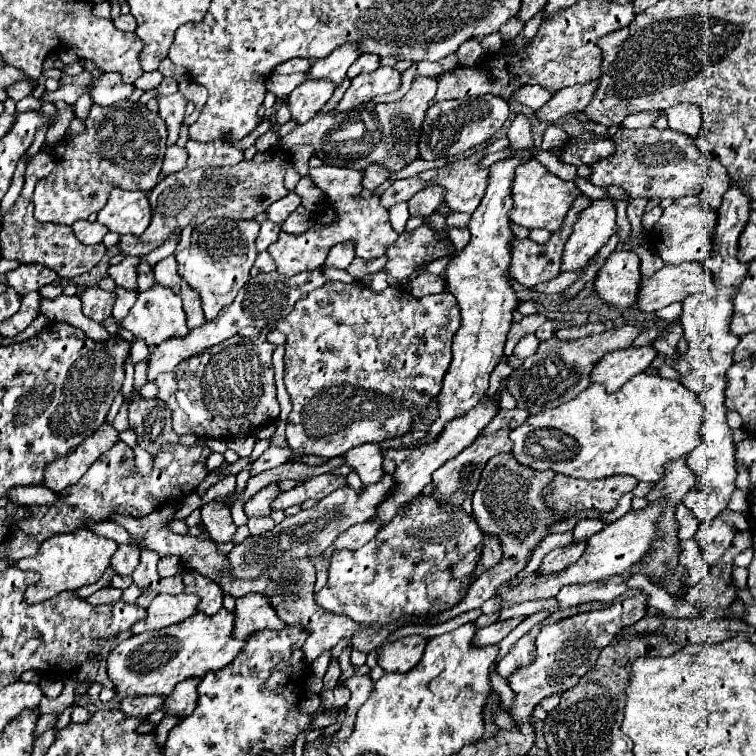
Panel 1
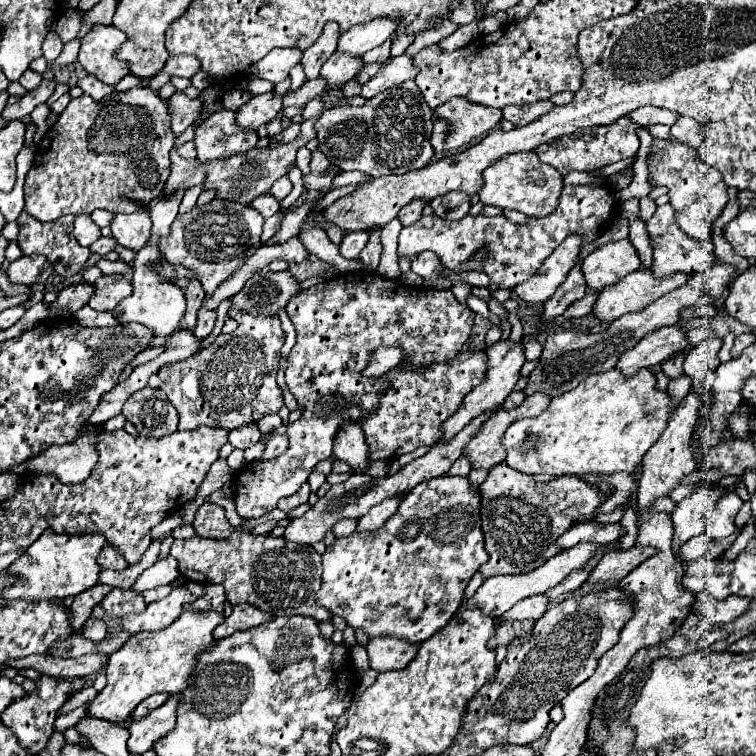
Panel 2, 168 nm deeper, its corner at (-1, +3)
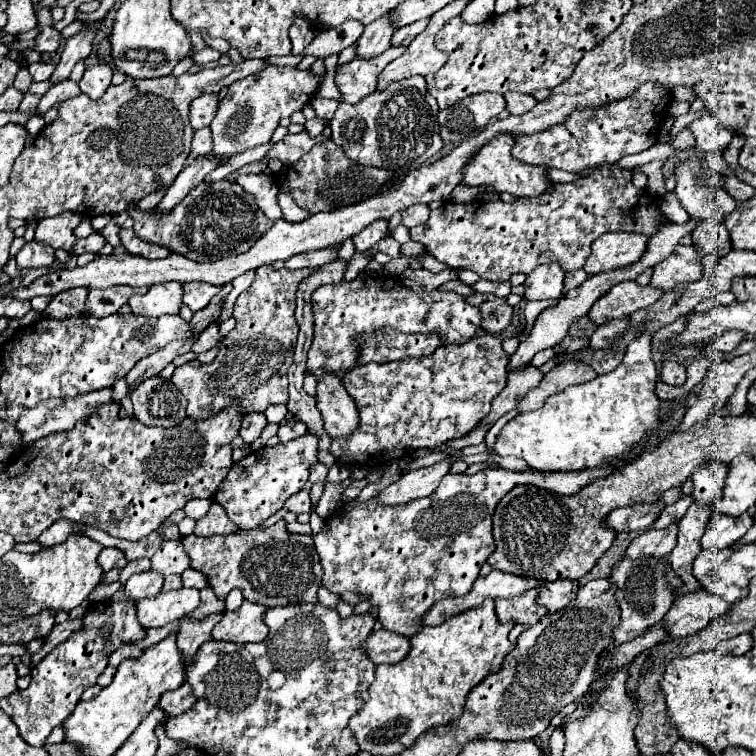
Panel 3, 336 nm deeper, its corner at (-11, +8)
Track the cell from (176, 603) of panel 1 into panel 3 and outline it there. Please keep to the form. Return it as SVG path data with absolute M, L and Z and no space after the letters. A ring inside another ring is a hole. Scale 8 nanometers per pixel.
M180 588L172 592L160 592L156 598L146 598L136 602L138 620L142 626L166 626L192 610L200 604L200 594L196 588Z

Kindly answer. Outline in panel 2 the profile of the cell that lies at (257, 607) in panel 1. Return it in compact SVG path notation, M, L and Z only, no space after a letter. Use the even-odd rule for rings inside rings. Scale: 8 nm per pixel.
M234 605L232 615L226 617L216 629L214 629L214 637L216 639L224 639L228 635L232 635L234 631L242 631L242 629L250 629L256 625L262 625L266 621L270 621L270 613L262 613L260 609L254 609L252 605Z

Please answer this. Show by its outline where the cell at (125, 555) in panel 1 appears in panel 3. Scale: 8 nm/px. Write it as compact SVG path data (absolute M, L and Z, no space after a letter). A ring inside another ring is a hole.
M104 548L98 556L98 564L102 566L104 572L108 572L112 568L124 568L128 564L128 560L120 548Z

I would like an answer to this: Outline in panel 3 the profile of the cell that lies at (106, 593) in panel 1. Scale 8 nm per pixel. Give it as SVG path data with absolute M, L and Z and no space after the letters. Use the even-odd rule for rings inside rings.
M84 616L74 618L74 620L66 620L66 622L62 622L62 624L56 624L56 626L52 628L52 632L48 634L44 648L42 648L40 652L32 654L32 666L36 666L52 648L56 648L56 646L62 644L64 640L68 640L68 636L72 636L72 632L78 632L82 622L84 622Z

